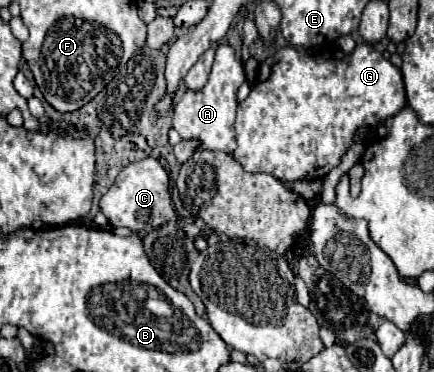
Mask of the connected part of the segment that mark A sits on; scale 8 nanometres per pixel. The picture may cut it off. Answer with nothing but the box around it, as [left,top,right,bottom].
[173,44,245,154]

